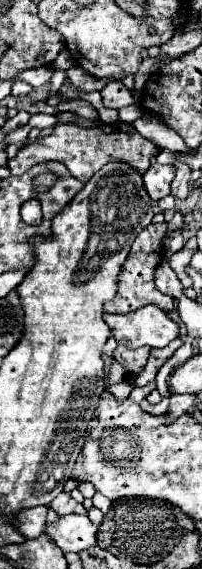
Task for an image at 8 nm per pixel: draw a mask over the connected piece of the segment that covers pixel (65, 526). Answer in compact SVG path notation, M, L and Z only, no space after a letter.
M63 515L53 525L45 525L45 535L63 551L81 553L95 545L97 525L87 515Z

